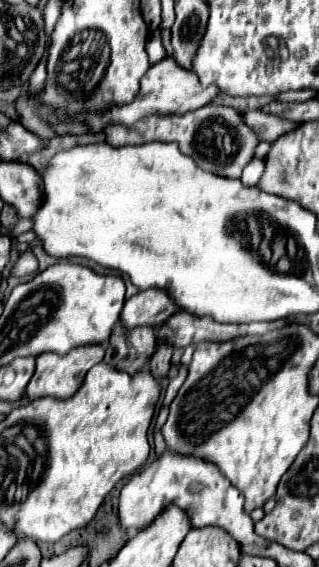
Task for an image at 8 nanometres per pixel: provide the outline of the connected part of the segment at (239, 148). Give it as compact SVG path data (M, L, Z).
M209 103L207 107L201 107L199 111L189 111L187 115L169 115L169 117L149 117L143 119L131 127L127 125L109 125L105 127L107 143L113 147L121 145L143 145L151 141L175 141L179 143L179 149L193 157L199 167L203 167L209 173L221 175L221 177L241 177L243 167L253 157L257 137L255 133L243 123L241 115L223 105Z

